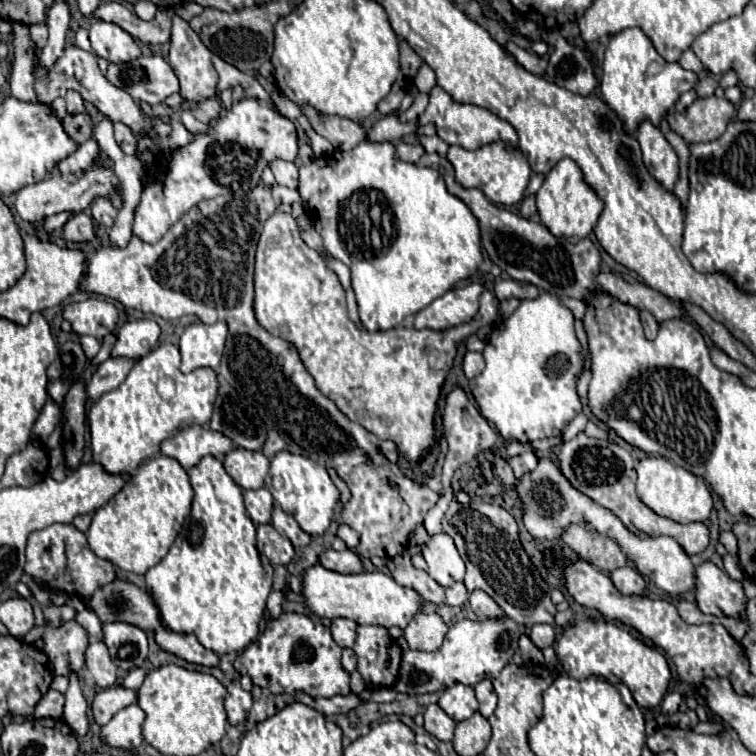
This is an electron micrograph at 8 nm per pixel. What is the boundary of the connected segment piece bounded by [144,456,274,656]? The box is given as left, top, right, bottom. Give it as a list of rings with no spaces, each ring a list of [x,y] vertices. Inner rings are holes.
[[[206,456],[188,470],[188,476],[194,488],[190,518],[170,546],[170,552],[146,572],[146,588],[158,606],[160,622],[166,630],[176,634],[194,634],[206,650],[212,650],[218,656],[240,652],[252,644],[260,632],[260,620],[266,610],[266,598],[272,590],[274,570],[262,562],[262,556],[256,550],[256,526],[246,516],[242,490],[226,474],[222,462]]]

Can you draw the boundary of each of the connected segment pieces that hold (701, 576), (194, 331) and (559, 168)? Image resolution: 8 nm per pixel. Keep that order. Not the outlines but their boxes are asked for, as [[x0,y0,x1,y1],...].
[[696,562,746,620],[178,322,228,374],[536,158,604,242]]

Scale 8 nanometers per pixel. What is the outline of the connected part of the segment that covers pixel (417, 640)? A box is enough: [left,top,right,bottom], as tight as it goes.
[404,614,448,650]

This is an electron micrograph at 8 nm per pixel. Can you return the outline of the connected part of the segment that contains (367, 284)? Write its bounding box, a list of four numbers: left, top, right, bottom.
[298,142,482,332]

